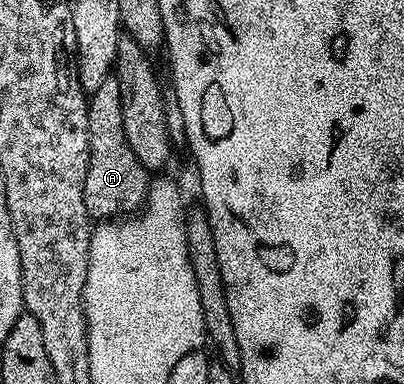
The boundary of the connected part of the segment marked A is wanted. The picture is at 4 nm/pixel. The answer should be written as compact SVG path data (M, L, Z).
M108 78L105 82L101 82L101 86L97 86L97 90L89 98L87 117L89 118L89 162L85 174L87 215L92 221L106 222L138 213L147 200L149 173L145 166L141 166L141 162L137 162L137 154L133 154L129 138L125 138L125 118L121 118L121 90L118 79Z

